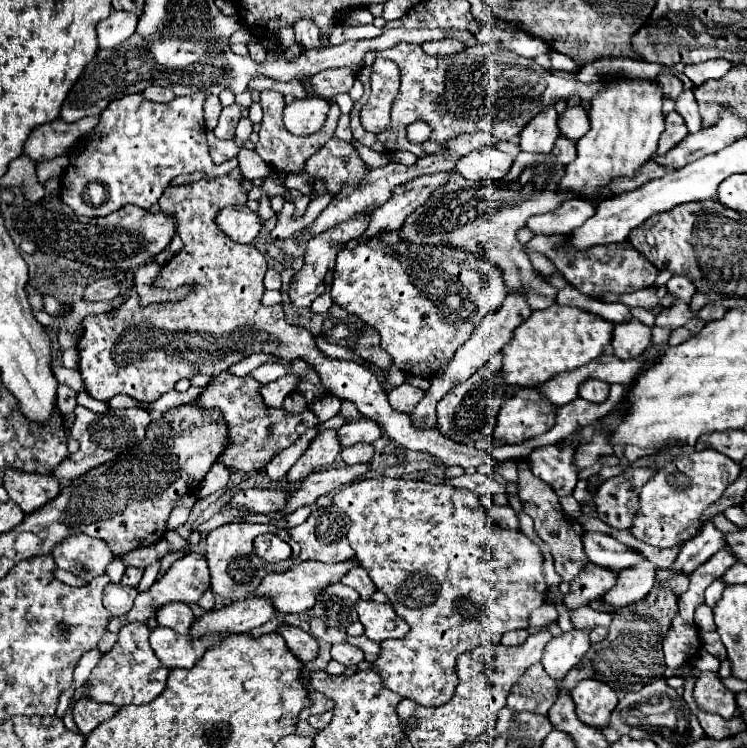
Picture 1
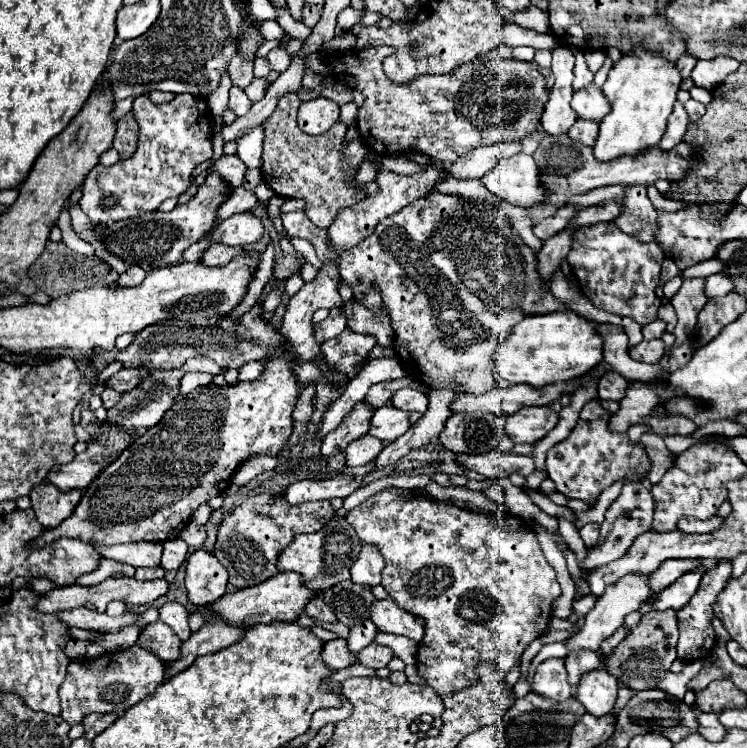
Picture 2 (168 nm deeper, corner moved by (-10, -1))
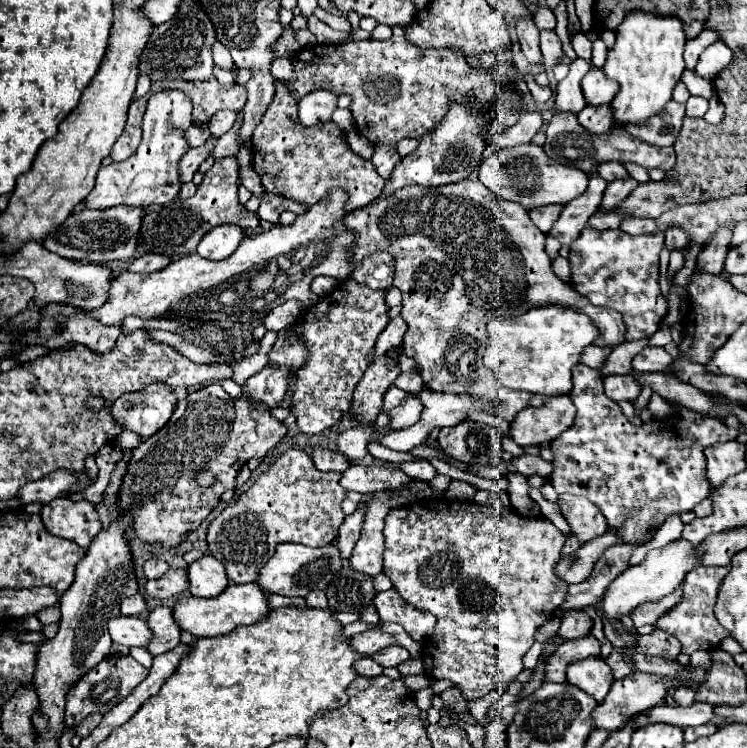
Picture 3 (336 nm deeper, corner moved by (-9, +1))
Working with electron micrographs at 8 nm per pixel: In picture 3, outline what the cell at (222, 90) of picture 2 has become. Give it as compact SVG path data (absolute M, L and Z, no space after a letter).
M215 42L215 46L213 46L213 60L215 60L215 64L217 64L221 70L227 70L227 72L231 72L231 68L235 66L235 64L231 64L231 54L229 54L229 50L227 50L223 44L219 44L219 42Z

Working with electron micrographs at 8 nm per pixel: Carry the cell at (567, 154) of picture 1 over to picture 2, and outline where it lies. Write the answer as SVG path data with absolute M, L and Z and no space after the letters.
M576 120L576 124L570 128L570 140L584 142L586 146L592 146L598 136L598 122L594 120Z

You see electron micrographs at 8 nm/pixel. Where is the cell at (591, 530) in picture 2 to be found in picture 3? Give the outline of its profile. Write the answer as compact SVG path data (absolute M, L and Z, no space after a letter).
M561 494L557 500L565 520L571 526L573 536L579 542L589 542L591 538L597 538L599 534L607 532L607 520L603 518L601 510L595 504L587 502L587 498Z

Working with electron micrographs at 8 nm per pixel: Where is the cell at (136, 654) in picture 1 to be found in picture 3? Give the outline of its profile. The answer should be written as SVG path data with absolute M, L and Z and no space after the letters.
M111 654L107 658L103 658L93 670L89 670L87 674L83 674L67 692L67 706L65 706L65 718L63 724L65 728L77 728L89 714L93 712L101 712L107 714L111 708L115 708L121 700L125 700L131 690L149 674L149 670L145 666L141 666L137 660L133 660L131 656L119 656L119 654Z

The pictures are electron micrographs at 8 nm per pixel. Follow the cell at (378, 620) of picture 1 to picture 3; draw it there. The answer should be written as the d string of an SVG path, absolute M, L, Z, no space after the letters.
M395 590L379 592L373 598L373 604L377 608L377 614L381 616L381 622L401 624L413 640L423 642L433 634L435 618L429 612L421 612L421 610L405 604Z

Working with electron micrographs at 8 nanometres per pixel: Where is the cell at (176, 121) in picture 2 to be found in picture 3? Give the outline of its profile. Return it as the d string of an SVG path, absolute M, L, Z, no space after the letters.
M161 90L153 94L147 102L147 112L143 116L143 140L139 148L123 162L99 168L95 188L85 198L85 208L105 210L115 206L129 206L149 210L153 204L167 206L169 202L173 202L181 188L179 162L189 150L185 132L191 124L191 100L183 92Z

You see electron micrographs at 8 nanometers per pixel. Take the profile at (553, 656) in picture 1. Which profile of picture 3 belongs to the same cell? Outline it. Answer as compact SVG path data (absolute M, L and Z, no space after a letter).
M675 540L673 544L667 544L665 548L657 548L651 550L647 554L647 558L637 564L637 566L629 566L625 572L621 572L605 590L603 598L601 598L601 614L607 620L619 620L625 614L631 614L639 604L645 602L653 602L655 598L663 598L665 594L673 592L685 578L685 574L695 566L695 548L687 546L687 542L679 542Z

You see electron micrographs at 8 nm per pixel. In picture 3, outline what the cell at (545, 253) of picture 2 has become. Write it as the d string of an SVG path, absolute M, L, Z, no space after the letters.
M601 176L591 178L583 196L571 200L565 206L563 214L559 216L559 222L555 222L549 236L559 240L563 246L569 246L571 242L575 242L575 238L579 238L581 230L587 226L587 220L591 218L591 214L597 212L605 186L607 182Z

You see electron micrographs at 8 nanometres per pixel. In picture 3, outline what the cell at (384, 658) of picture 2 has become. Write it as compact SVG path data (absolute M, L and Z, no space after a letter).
M387 646L387 650L379 650L379 654L371 656L377 664L381 664L383 668L387 666L397 666L401 662L405 662L409 658L409 652L401 646Z

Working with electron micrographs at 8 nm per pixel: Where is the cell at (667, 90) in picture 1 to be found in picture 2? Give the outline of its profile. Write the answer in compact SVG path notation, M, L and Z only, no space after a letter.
M684 54L684 56L682 56L682 58L678 60L678 62L676 62L676 66L680 68L680 72L682 72L682 76L684 76L684 78L688 78L696 62L698 62L698 58L694 58L692 54Z

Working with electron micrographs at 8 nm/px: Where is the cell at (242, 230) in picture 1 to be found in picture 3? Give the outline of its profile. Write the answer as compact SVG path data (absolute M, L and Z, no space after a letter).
M235 224L217 226L215 230L207 232L205 238L197 246L197 254L209 260L223 260L233 254L243 238L243 228Z

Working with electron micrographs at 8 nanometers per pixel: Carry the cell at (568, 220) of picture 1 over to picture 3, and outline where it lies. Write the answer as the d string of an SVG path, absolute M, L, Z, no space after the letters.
M629 178L629 180L615 180L607 186L603 200L599 204L599 212L611 212L615 206L619 206L619 202L623 202L631 190L637 188L637 180Z

